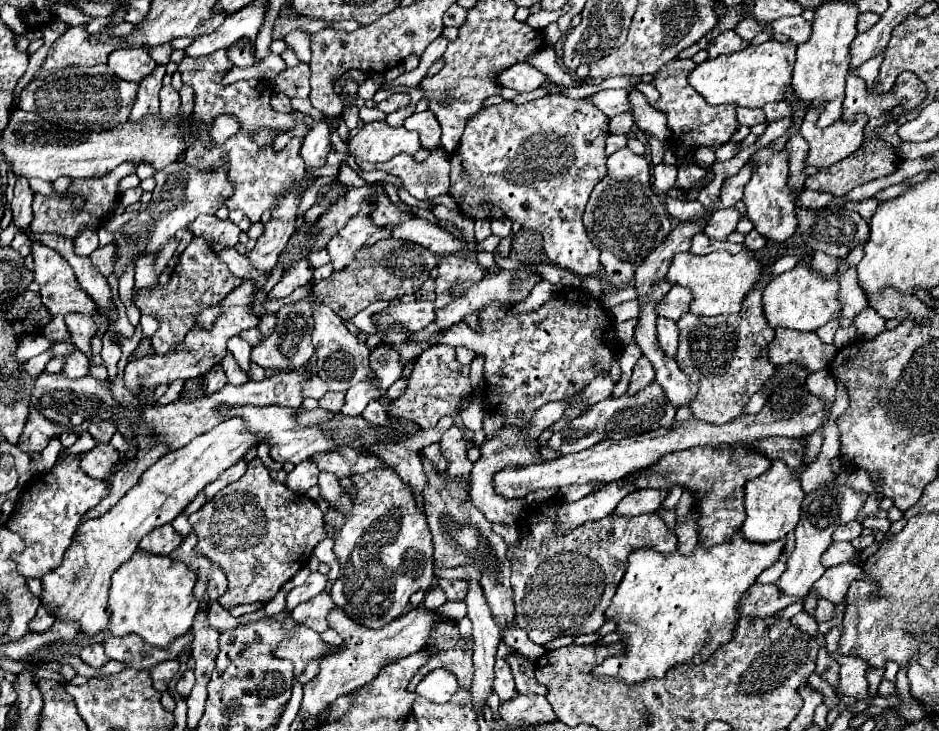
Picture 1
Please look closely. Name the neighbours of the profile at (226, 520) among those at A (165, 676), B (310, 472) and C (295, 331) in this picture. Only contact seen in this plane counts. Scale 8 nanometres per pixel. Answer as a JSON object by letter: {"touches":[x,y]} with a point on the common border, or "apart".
{"A":"apart","B":{"touches":[292,490]},"C":"apart"}

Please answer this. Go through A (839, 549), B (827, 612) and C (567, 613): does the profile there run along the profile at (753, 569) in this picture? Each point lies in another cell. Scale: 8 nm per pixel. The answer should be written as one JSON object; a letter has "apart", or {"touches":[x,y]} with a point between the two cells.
{"A":"apart","B":"apart","C":{"touches":[626,568]}}

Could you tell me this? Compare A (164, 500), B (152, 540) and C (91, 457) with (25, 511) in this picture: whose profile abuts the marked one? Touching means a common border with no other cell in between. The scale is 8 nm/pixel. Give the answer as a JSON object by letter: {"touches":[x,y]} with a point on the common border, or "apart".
{"A":{"touches":[64,552]},"B":"apart","C":{"touches":[87,473]}}

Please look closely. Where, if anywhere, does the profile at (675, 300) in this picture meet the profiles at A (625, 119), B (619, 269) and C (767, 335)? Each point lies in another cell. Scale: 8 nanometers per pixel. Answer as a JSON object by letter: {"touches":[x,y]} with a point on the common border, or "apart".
{"A":"apart","B":"apart","C":{"touches":[681,315]}}

